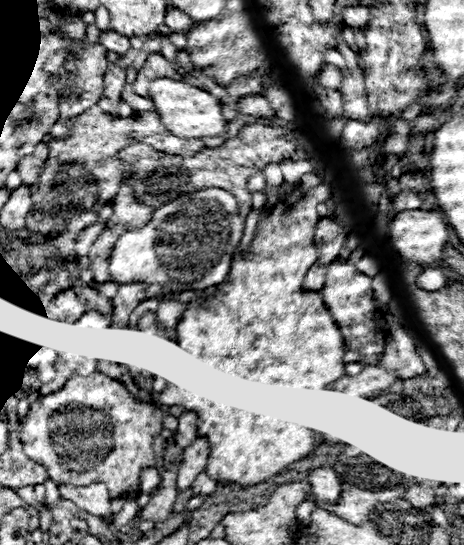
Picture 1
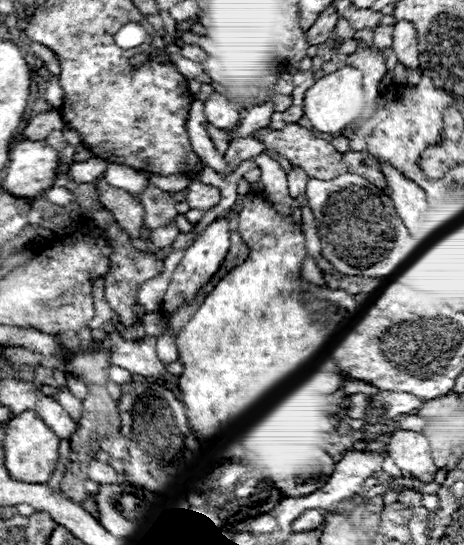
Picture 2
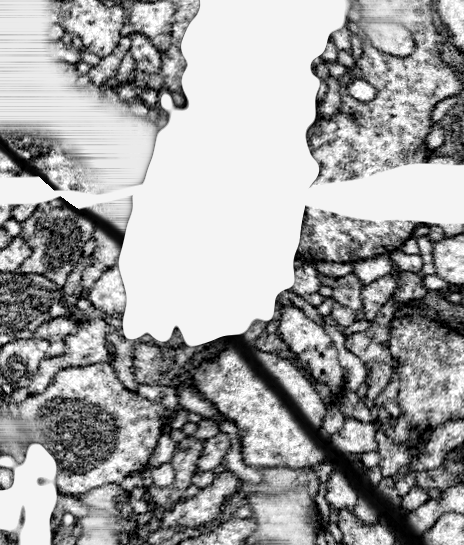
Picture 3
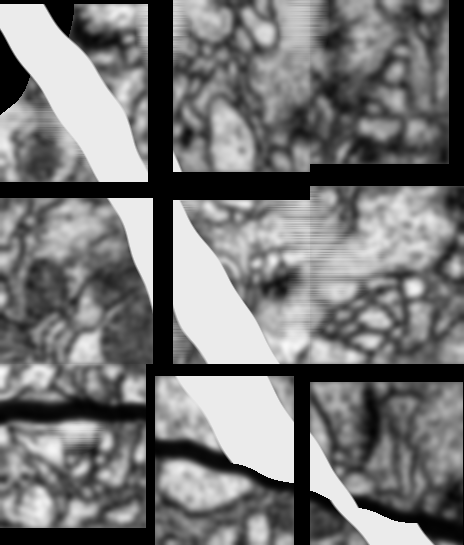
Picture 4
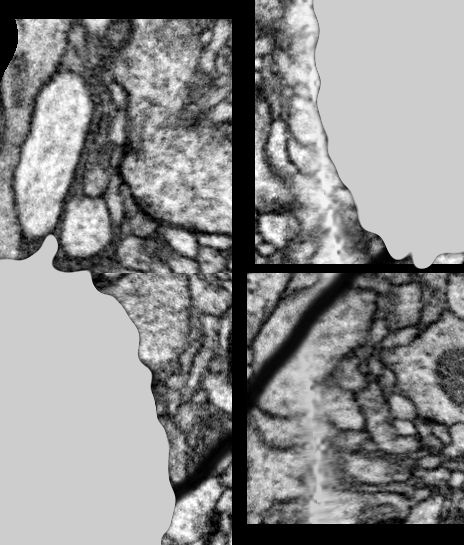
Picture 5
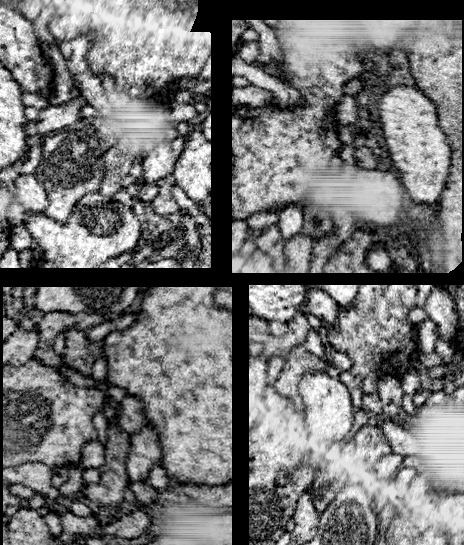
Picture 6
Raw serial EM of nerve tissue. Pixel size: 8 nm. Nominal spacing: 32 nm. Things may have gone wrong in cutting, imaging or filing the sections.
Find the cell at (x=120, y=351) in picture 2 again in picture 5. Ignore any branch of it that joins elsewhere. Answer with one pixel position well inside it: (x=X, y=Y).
(x=217, y=392)

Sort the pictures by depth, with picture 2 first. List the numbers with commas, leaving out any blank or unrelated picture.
2, 3, 5, 6, 4, 1

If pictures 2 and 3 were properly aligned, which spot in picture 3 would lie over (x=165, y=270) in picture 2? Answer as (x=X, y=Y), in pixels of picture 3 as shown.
(x=343, y=348)

